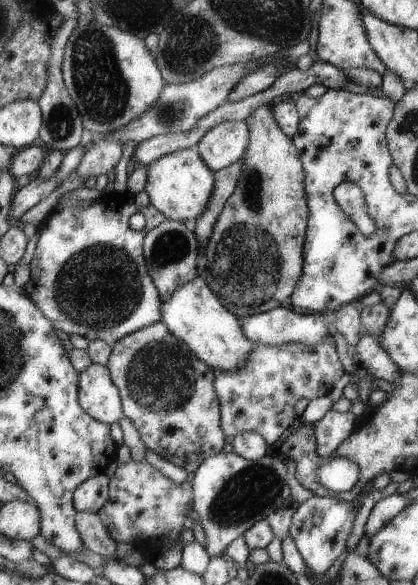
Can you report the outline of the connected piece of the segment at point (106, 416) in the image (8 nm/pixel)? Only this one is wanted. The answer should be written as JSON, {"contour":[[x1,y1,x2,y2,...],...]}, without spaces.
{"contour":[[94,362,81,373,80,395,84,409,94,419,112,425,125,416,123,395,109,364]]}

